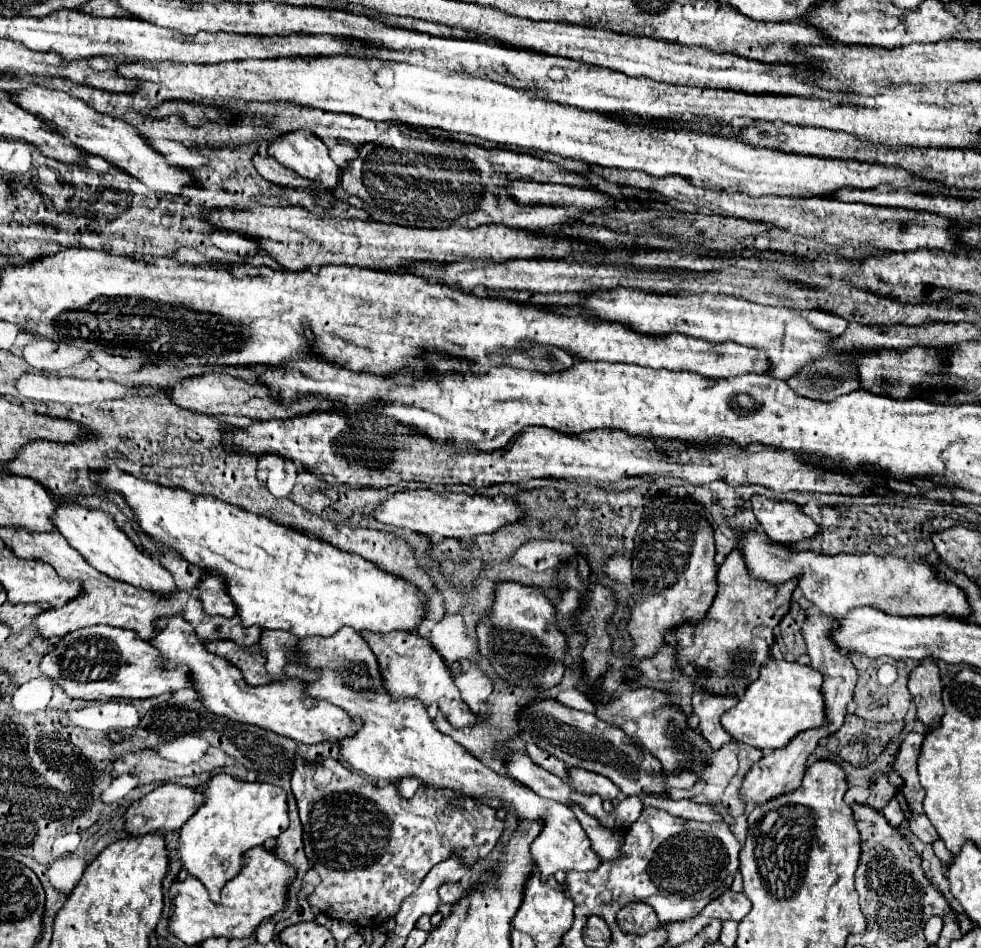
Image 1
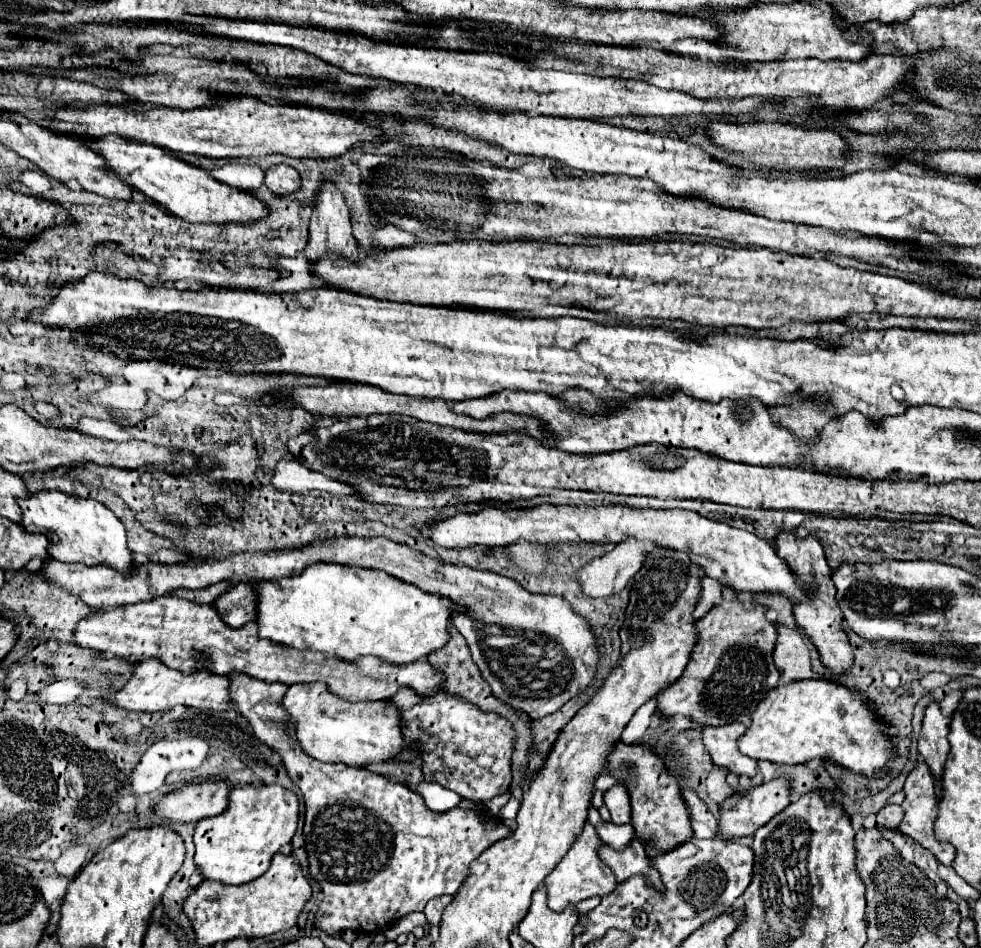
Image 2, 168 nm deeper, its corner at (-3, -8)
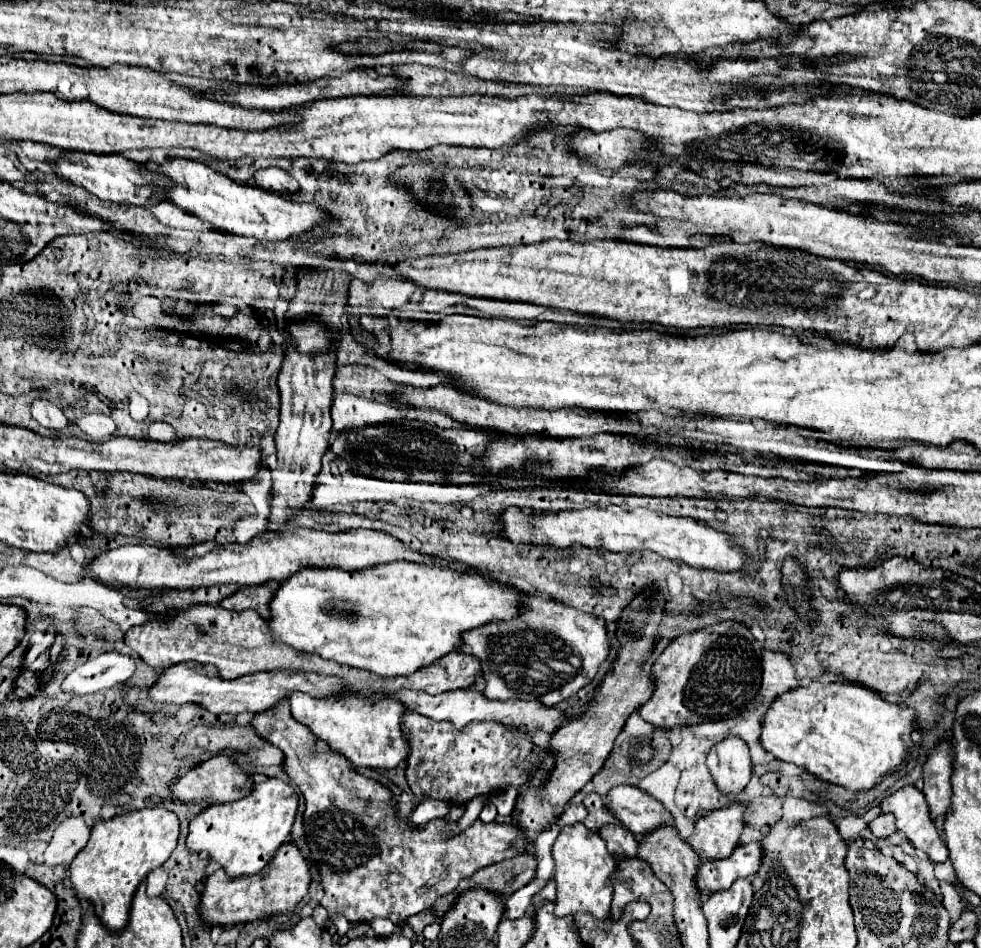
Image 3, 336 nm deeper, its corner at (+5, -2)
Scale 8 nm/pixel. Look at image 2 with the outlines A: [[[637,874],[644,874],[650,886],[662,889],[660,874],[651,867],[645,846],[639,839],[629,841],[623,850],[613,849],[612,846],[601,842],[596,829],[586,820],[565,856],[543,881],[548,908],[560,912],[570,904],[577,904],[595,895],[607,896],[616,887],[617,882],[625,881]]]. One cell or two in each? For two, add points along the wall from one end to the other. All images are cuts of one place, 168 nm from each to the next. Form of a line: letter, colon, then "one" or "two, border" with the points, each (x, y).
A: two, border (601, 842), (596, 852), (612, 871), (617, 881)

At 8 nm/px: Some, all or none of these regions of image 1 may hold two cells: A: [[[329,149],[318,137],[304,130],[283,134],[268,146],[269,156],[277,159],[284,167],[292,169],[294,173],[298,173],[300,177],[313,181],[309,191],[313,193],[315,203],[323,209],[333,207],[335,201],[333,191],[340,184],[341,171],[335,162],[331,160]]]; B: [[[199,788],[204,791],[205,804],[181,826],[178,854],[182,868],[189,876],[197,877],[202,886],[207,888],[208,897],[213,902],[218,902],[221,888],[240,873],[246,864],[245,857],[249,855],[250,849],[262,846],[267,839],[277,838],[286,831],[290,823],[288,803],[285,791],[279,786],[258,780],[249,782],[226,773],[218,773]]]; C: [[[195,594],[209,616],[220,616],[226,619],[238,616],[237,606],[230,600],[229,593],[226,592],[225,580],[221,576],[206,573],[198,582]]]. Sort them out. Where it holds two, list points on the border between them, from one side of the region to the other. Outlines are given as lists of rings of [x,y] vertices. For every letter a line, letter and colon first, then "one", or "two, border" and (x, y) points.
A: one
B: one
C: one

